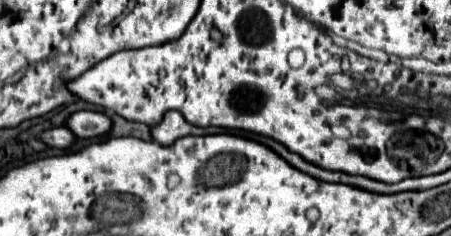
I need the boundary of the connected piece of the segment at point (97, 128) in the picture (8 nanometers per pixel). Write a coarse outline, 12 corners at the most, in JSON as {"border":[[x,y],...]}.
{"border":[[76,112],[66,126],[78,138],[96,138],[112,128],[102,112]]}

